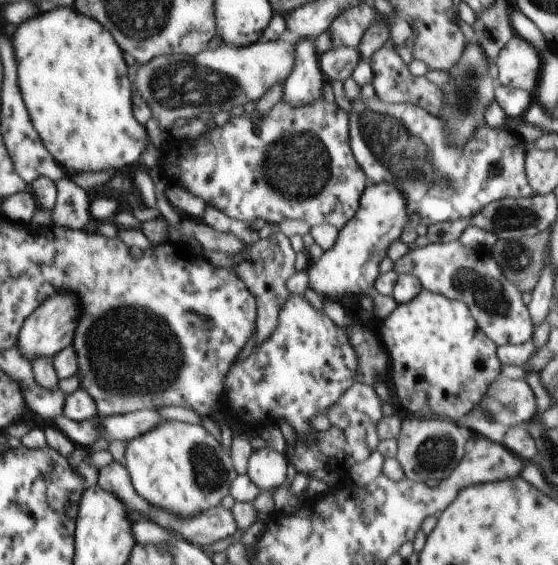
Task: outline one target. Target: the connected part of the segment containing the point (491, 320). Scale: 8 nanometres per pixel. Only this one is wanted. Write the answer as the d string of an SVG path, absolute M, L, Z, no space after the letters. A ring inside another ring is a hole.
M459 240L433 243L409 250L405 257L395 262L394 270L399 274L415 275L423 290L465 303L479 329L497 346L522 344L533 335L533 320L521 299L522 292L503 275L501 267L488 251L465 247Z

